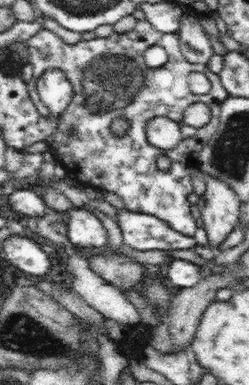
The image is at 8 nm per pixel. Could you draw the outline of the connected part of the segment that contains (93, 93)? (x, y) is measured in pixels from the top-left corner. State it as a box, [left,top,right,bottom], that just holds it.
[26,20,229,199]

